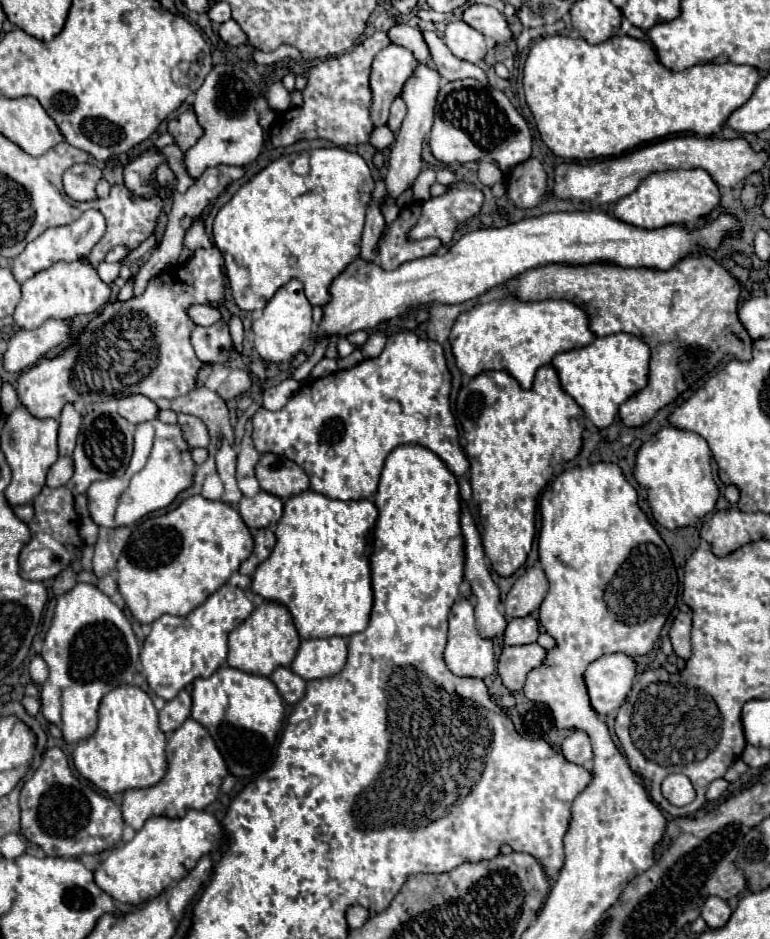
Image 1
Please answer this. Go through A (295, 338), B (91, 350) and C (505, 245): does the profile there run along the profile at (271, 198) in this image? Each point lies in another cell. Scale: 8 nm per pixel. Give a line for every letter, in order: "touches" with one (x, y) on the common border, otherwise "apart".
A: touches (284, 284)
B: touches (223, 259)
C: touches (335, 277)

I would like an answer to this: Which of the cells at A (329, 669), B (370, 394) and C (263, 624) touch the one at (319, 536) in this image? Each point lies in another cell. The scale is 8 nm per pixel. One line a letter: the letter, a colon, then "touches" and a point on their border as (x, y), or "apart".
A: touches (324, 637)
B: touches (338, 498)
C: touches (289, 612)

